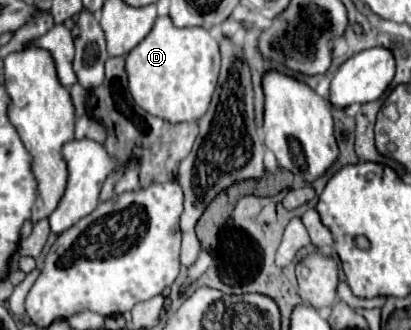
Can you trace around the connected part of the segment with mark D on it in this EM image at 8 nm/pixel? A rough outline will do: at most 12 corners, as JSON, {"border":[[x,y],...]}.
{"border":[[160,16],[126,56],[134,102],[196,122],[220,70],[206,28]]}

